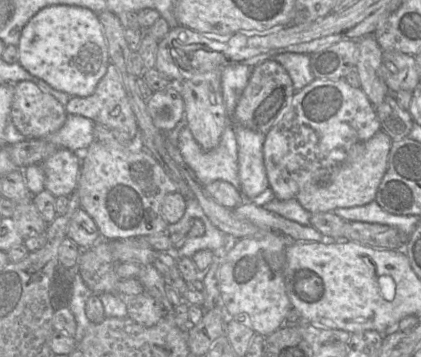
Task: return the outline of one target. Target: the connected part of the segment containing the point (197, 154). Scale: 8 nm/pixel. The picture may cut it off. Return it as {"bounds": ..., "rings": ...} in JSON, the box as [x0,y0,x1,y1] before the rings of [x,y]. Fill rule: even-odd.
{"bounds":[177,124,241,190],"rings":[[[232,124],[225,127],[219,144],[210,151],[200,147],[188,126],[181,129],[177,147],[186,165],[202,185],[223,180],[241,190],[238,144]]]}

